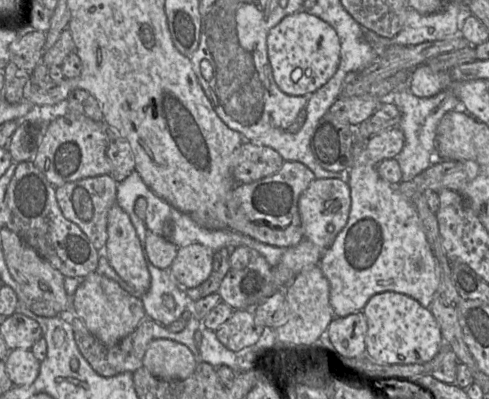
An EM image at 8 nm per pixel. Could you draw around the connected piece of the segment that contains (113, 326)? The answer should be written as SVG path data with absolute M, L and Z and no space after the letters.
M96 271L80 280L71 297L71 307L74 315L83 321L88 331L108 347L119 343L147 318L140 297L129 294L117 282Z

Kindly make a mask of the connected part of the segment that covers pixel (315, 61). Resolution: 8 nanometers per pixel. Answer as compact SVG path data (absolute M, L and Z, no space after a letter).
M299 10L285 16L269 31L267 51L279 89L288 95L310 97L338 70L341 44L337 32L330 24L307 10Z

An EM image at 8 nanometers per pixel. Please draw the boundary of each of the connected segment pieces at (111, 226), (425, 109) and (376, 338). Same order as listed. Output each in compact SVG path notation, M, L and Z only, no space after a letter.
M117 204L108 212L106 257L116 273L136 291L144 294L150 287L140 240L129 215Z
M408 87L393 91L387 99L395 104L402 114L399 127L404 133L405 143L395 158L402 171L402 181L409 181L437 160L435 137L438 124L446 113L461 109L461 102L449 89L431 97L417 97Z
M393 291L373 295L362 312L367 321L366 353L375 362L390 365L415 365L430 361L443 344L433 313L414 298Z

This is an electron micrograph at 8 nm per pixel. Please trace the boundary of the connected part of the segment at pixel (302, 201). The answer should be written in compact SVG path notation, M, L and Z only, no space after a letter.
M316 178L301 194L298 201L304 238L323 250L327 249L347 224L350 208L351 190L348 183L337 178Z

